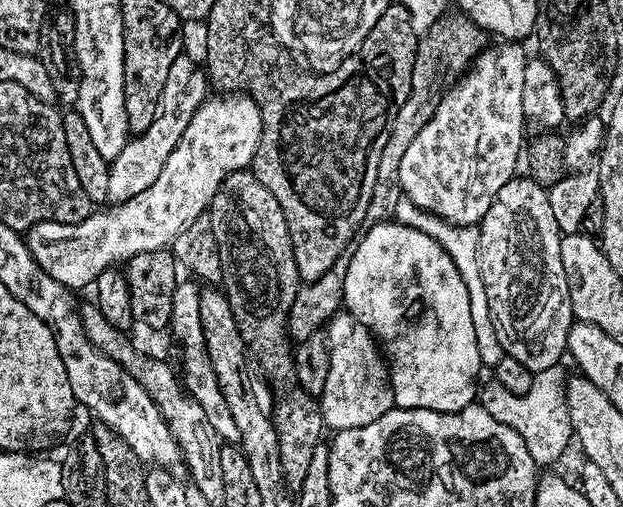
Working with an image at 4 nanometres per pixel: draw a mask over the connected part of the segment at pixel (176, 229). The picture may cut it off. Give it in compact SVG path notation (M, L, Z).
M244 94L207 97L192 117L188 128L185 128L172 156L168 156L164 172L160 172L155 182L150 187L144 188L144 192L140 192L140 196L132 196L127 202L111 205L109 207L111 210L106 210L103 214L91 213L90 217L76 224L63 222L36 224L31 230L25 231L26 247L30 249L40 268L44 268L44 272L48 272L48 276L52 276L52 280L56 280L61 286L74 292L78 292L81 286L93 287L100 272L117 267L140 252L167 249L184 228L188 228L201 214L207 213L210 202L216 196L226 175L237 170L245 170L253 163L261 135L262 113L252 99Z

